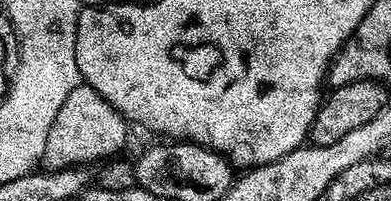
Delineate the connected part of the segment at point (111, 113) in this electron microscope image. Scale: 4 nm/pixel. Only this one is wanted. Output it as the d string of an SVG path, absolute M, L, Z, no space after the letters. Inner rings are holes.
M79 82L76 90L68 94L64 106L60 106L56 122L52 122L41 163L53 170L90 166L93 165L93 160L102 162L117 157L121 153L118 151L126 144L126 128L128 129L128 121L107 100L100 98L92 86Z

